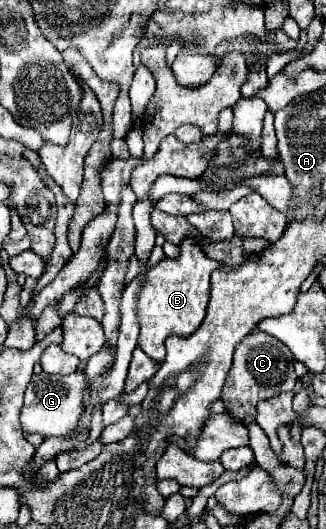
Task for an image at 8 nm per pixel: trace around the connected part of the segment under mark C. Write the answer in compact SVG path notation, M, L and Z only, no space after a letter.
M253 331L235 349L233 365L231 365L231 371L227 375L227 383L225 383L223 393L221 393L221 401L225 403L227 413L233 419L243 423L247 417L257 415L259 401L273 399L285 391L293 391L295 381L297 381L297 375L293 371L291 351L275 337L265 335L261 331Z

